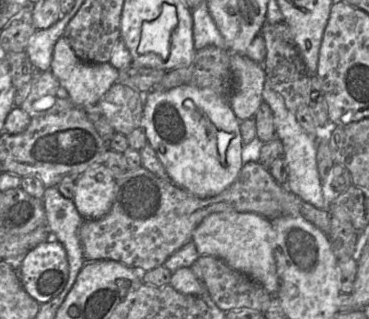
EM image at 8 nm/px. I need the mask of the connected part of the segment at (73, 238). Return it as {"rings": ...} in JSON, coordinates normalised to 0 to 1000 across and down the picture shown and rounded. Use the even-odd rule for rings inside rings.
{"rings":[[[154,586],[122,589],[117,611],[125,705],[138,740],[176,777],[184,815],[184,875],[171,912],[195,906],[206,871],[230,831],[214,718],[225,683],[195,627],[176,621]]]}

